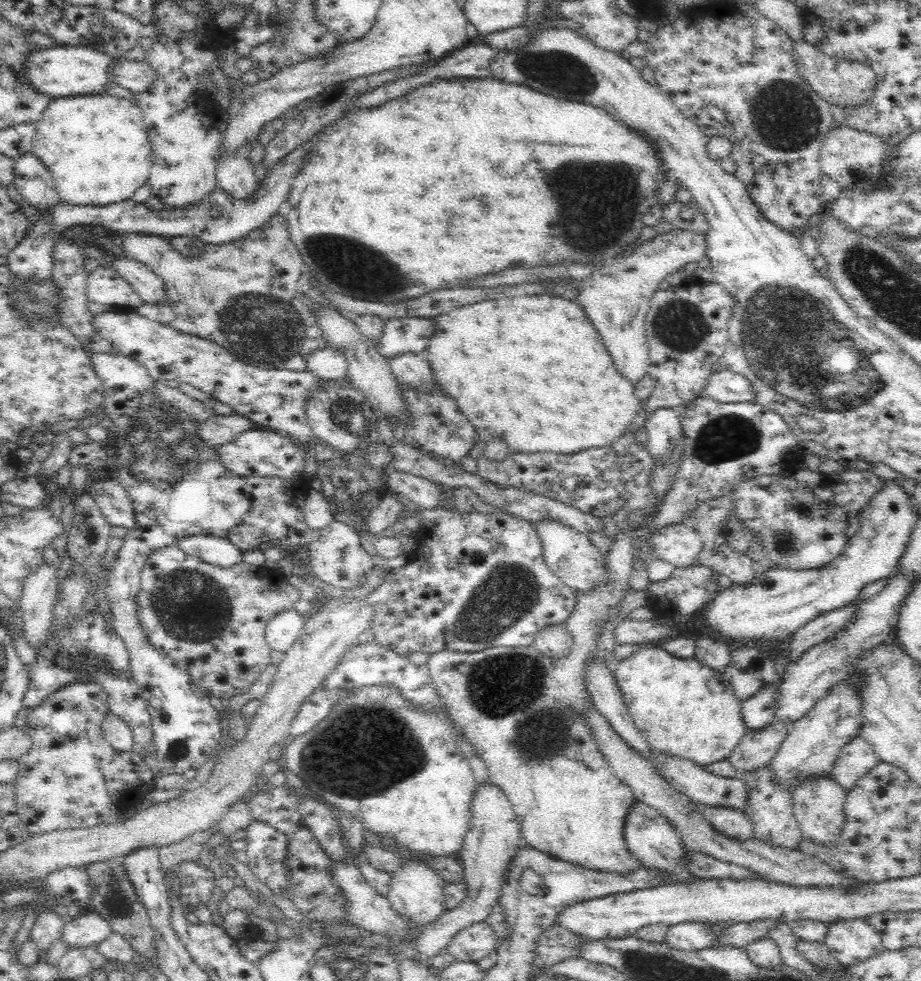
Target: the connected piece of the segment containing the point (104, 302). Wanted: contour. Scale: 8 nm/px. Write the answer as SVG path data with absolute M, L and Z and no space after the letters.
M100 265L88 270L86 292L95 309L134 311L144 303L134 287L114 267Z

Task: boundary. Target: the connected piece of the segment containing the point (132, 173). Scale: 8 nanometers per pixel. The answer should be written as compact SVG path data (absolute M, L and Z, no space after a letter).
M117 91L110 94L104 93L100 96L76 96L68 98L56 98L48 107L44 109L41 119L35 125L35 138L32 141L31 152L41 160L41 164L50 172L52 180L55 184L55 189L60 199L60 203L66 203L81 207L105 207L111 204L116 204L125 200L136 198L132 194L138 193L141 186L144 186L149 179L150 172L153 166L153 150L148 136L148 129L143 121L143 112L136 105L135 98L119 93Z

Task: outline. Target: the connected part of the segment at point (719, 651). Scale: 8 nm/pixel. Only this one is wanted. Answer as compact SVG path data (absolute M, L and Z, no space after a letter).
M698 638L695 642L694 659L704 665L711 666L714 670L724 671L727 665L735 662L732 643L724 644L722 640L708 640L708 638Z

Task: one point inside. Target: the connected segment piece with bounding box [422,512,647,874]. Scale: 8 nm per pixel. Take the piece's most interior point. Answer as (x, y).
(520, 709)

